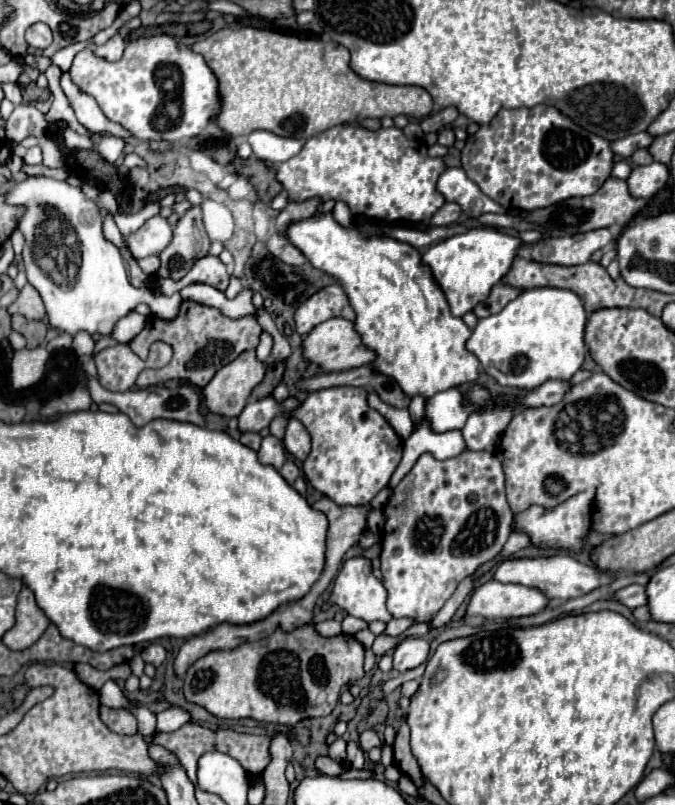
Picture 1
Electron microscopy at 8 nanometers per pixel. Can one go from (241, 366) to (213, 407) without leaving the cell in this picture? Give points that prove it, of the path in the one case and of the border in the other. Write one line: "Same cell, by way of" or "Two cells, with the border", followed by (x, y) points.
Same cell, by way of (230, 388)

